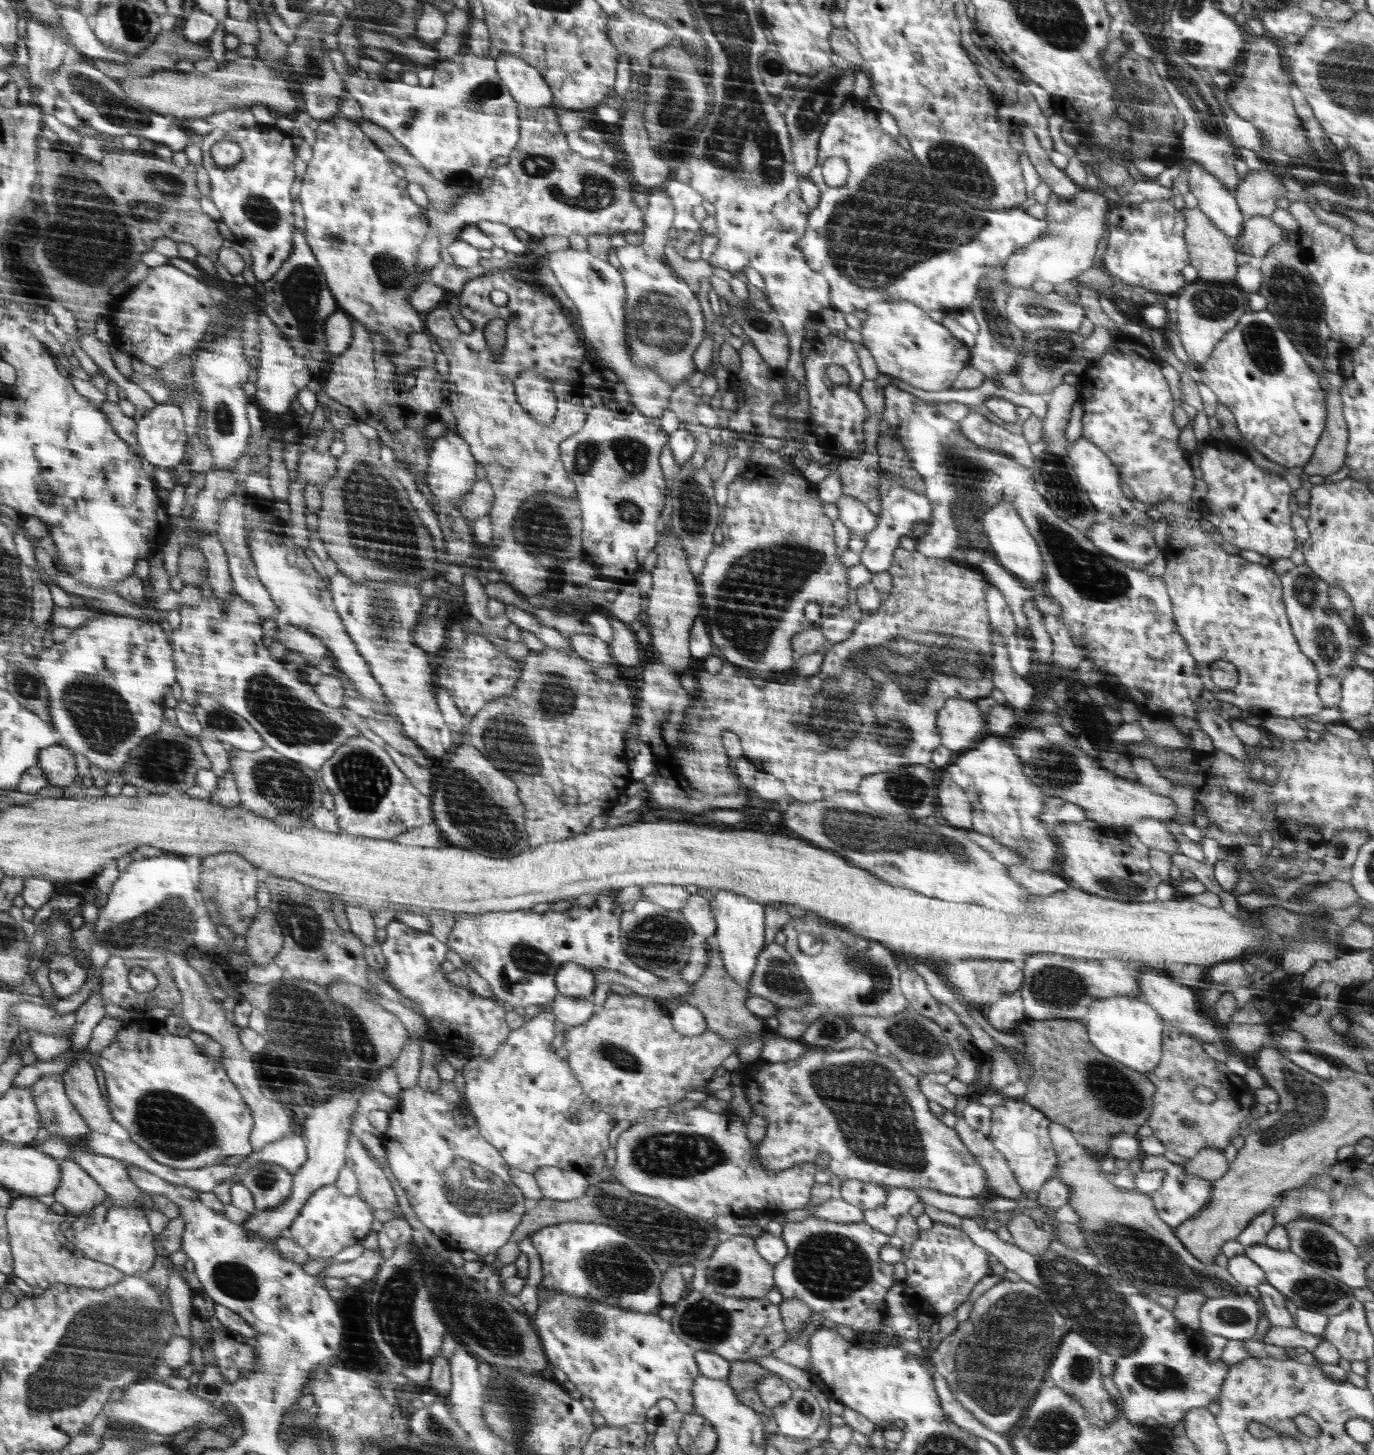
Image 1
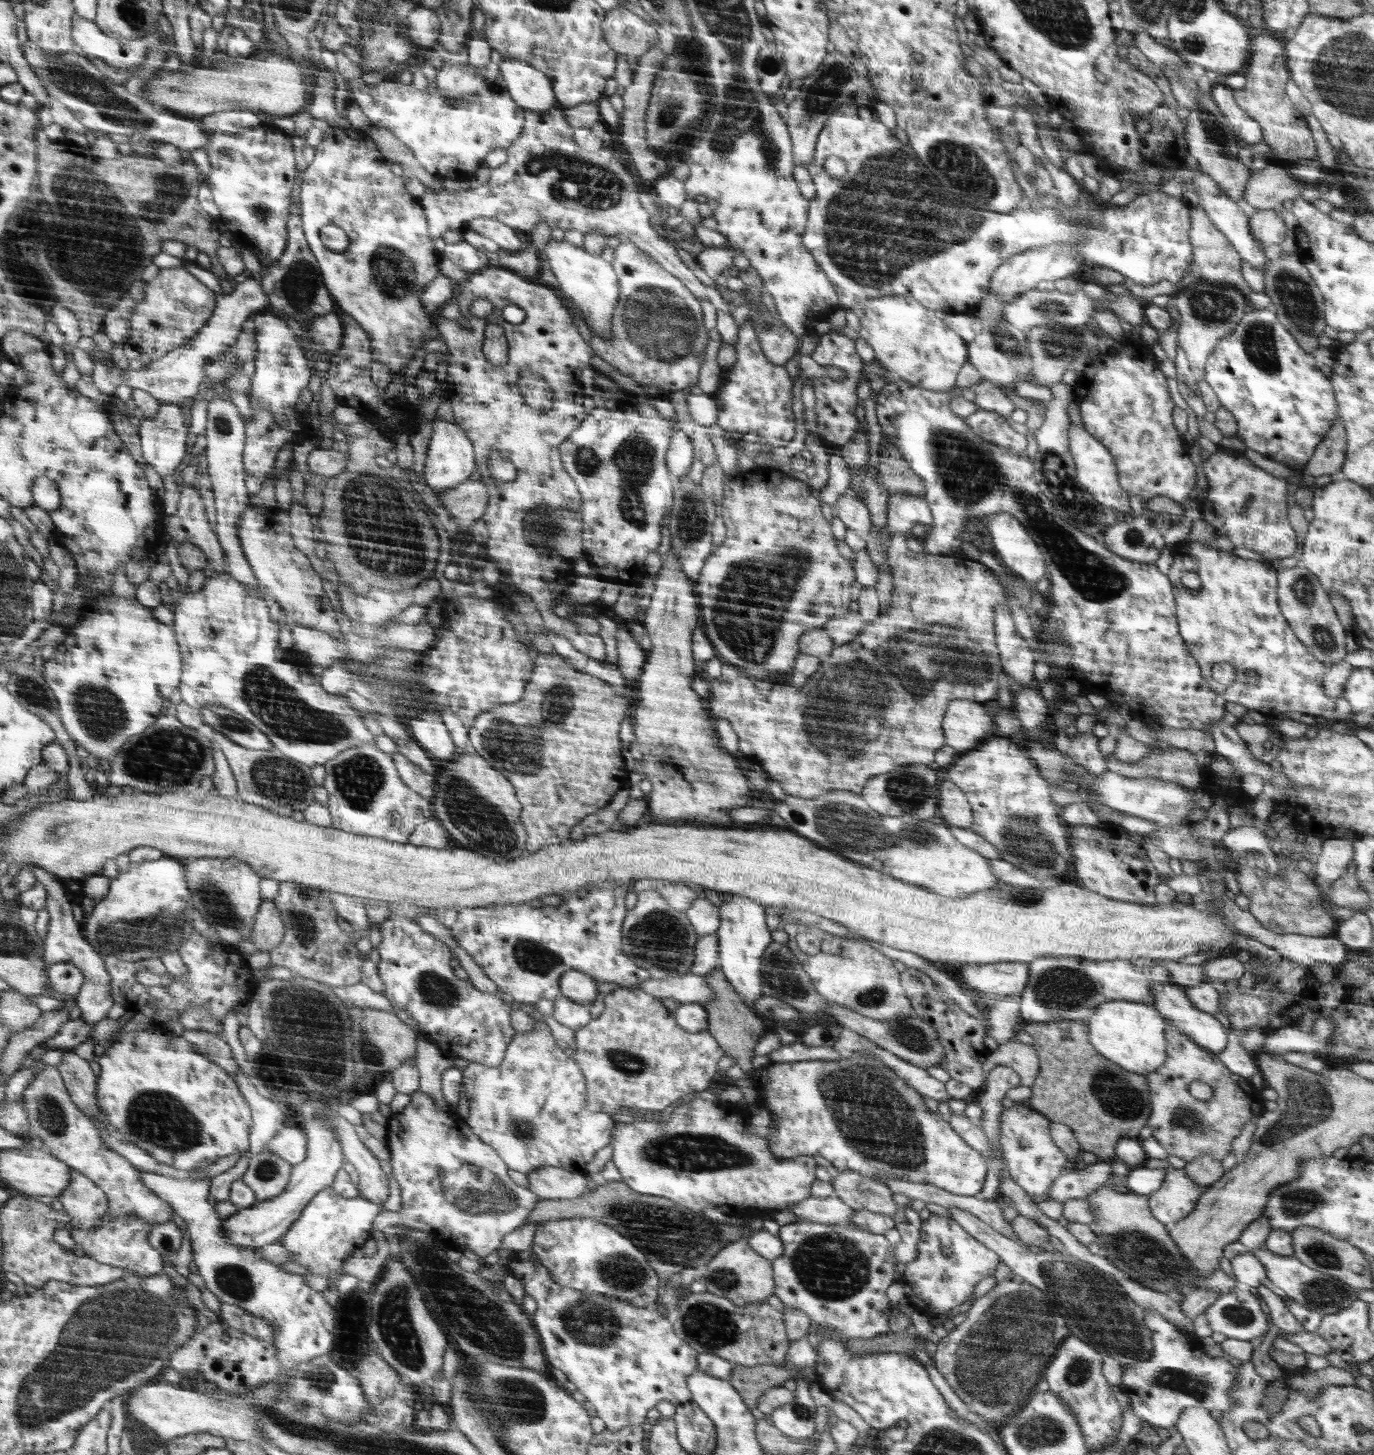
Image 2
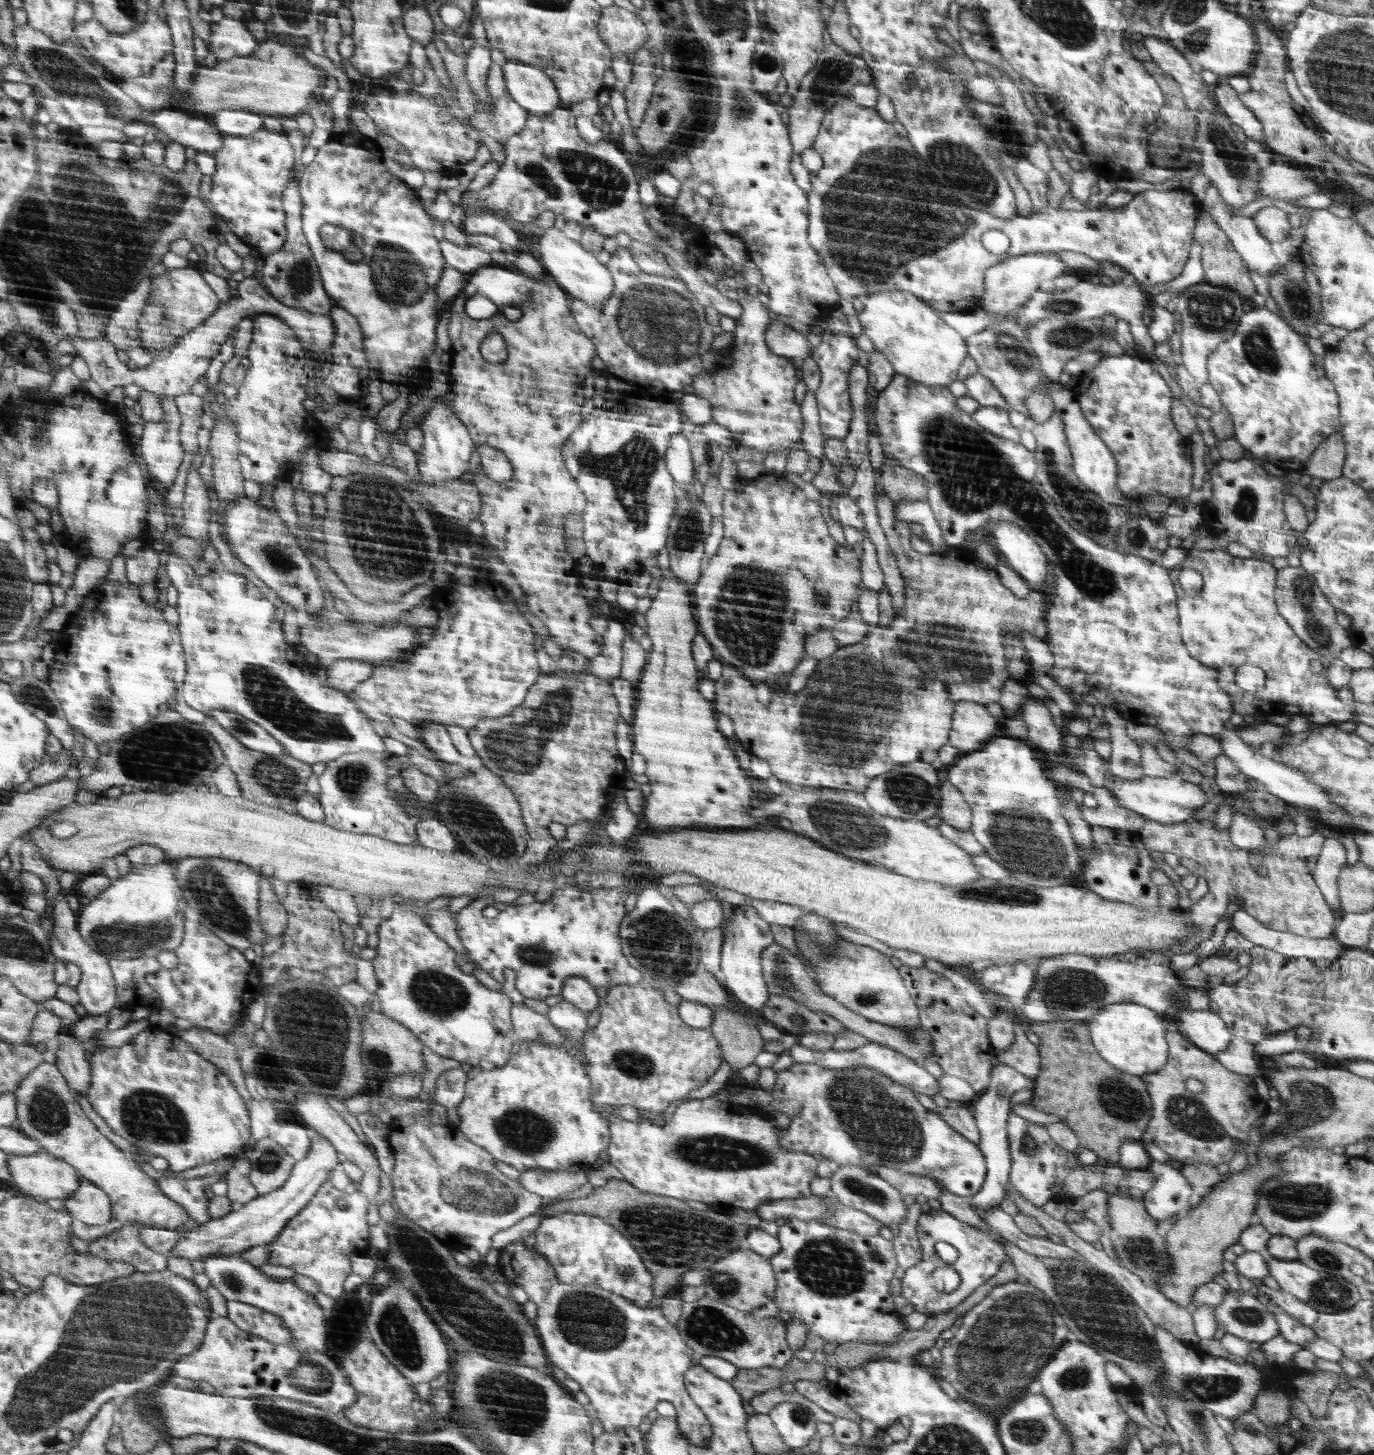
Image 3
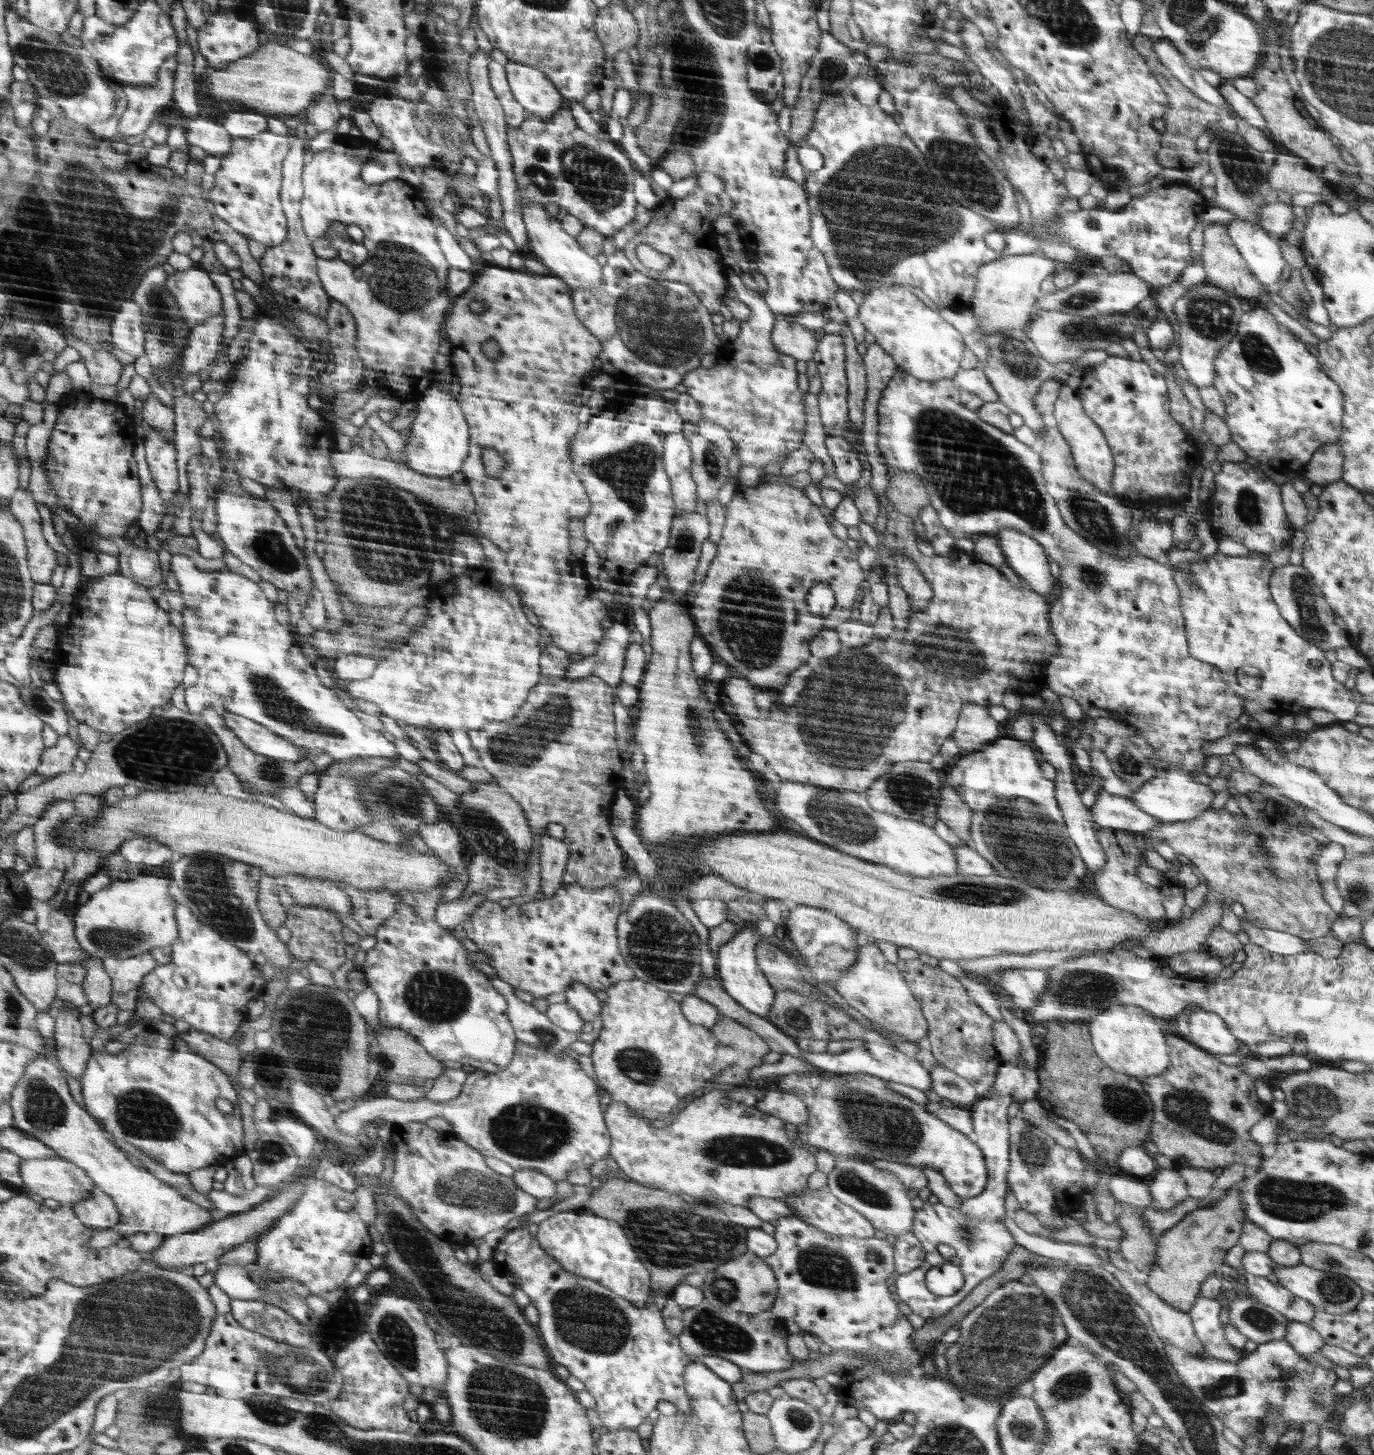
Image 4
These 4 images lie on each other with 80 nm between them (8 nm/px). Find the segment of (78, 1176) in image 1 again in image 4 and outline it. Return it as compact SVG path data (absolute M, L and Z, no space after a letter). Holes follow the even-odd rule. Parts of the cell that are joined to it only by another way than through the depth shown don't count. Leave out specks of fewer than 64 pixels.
M94 1187L84 1200L70 1205L78 1211L78 1219L94 1230L112 1228L121 1221L121 1212L113 1198L98 1187Z

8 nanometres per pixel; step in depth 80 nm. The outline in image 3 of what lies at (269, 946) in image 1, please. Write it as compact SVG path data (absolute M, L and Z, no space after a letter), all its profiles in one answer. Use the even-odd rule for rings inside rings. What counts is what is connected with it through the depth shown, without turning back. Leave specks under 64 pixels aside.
M271 879L261 883L261 926L270 938L282 935L287 927L286 908L270 887Z

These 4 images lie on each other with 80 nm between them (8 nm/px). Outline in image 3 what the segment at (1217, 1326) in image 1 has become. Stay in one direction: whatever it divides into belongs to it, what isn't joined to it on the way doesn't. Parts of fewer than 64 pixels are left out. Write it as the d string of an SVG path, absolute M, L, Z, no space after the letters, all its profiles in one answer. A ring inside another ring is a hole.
M1228 1290L1222 1302L1215 1305L1214 1318L1217 1325L1225 1332L1235 1334L1238 1338L1244 1338L1250 1342L1262 1344L1280 1335L1278 1323L1273 1315L1273 1305L1265 1302L1255 1291Z

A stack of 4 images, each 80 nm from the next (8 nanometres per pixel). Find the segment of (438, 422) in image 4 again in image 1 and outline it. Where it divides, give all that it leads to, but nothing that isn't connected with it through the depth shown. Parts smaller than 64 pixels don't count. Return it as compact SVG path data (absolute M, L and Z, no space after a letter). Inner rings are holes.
M448 428L446 435L433 441L432 448L429 454L429 468L425 475L428 488L438 500L456 506L477 481L475 473L477 459L473 457L469 443L459 433L456 434Z

